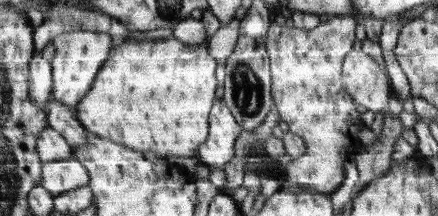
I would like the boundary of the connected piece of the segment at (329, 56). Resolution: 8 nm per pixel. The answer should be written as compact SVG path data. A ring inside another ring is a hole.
M329 16L328 21L314 30L304 30L295 25L286 27L281 21L274 23L268 32L267 49L271 58L272 95L275 106L293 134L300 135L308 145L308 152L300 158L292 157L283 167L286 181L304 187L311 194L330 195L344 182L344 162L340 158L342 149L352 151L356 148L355 134L364 125L360 121L360 112L356 111L356 102L347 92L343 82L343 65L347 55L354 49L356 20L350 16Z

